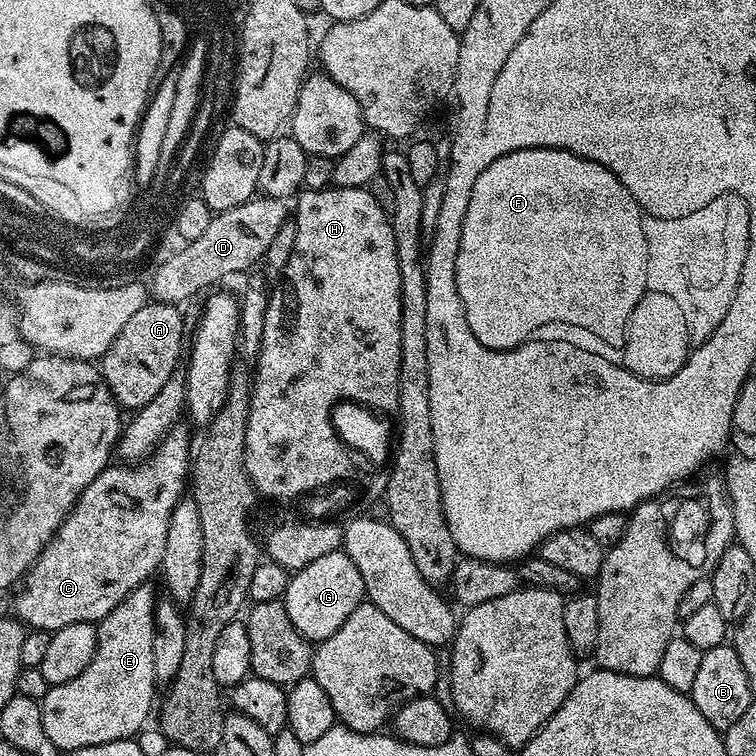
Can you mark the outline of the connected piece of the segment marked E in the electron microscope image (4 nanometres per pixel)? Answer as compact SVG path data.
M139 584L106 618L99 620L96 653L90 658L90 666L70 682L51 685L46 698L39 701L42 730L46 730L46 738L61 753L71 754L82 746L102 746L102 742L133 739L148 715L151 712L153 715L158 687L154 674L154 610L158 593L150 585Z

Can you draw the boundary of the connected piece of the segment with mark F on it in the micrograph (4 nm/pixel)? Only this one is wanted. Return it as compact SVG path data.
M523 148L498 157L486 167L486 170L482 171L478 182L474 185L470 206L467 207L462 234L458 242L458 262L456 263L458 294L464 304L466 322L474 338L478 338L482 346L504 352L507 348L516 348L524 341L533 339L539 333L536 331L546 327L547 324L573 324L576 328L585 328L586 331L593 332L602 343L609 344L615 350L624 347L624 337L627 334L631 312L645 293L643 282L646 255L645 252L640 252L640 256L632 256L632 252L592 252L592 248L588 248L588 232L596 236L596 228L600 228L600 224L588 224L588 220L592 220L592 216L588 216L588 208L592 208L592 160L584 160L561 148Z

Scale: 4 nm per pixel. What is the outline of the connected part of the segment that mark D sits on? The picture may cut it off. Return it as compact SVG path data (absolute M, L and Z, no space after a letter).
M263 194L234 206L234 210L217 212L210 226L199 238L187 241L169 260L160 264L152 276L150 292L161 304L184 306L191 296L207 293L219 280L244 272L263 261L270 242L277 237L278 230L290 220L290 208L285 201L275 200Z

